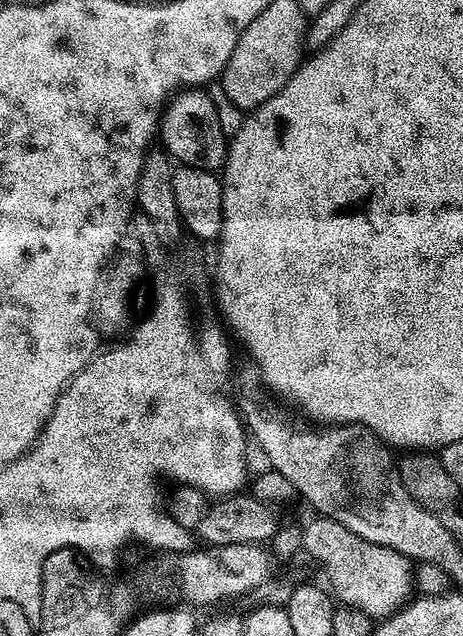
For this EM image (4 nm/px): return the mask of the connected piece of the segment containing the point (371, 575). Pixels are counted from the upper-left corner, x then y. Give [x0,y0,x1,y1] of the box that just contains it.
[303,516,414,620]

